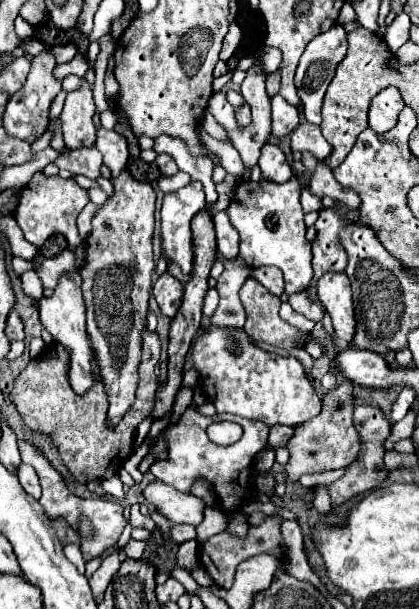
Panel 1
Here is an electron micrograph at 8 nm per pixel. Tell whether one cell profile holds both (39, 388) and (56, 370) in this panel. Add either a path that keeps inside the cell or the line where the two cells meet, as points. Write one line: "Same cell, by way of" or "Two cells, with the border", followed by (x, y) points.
Same cell, by way of (47, 379)

